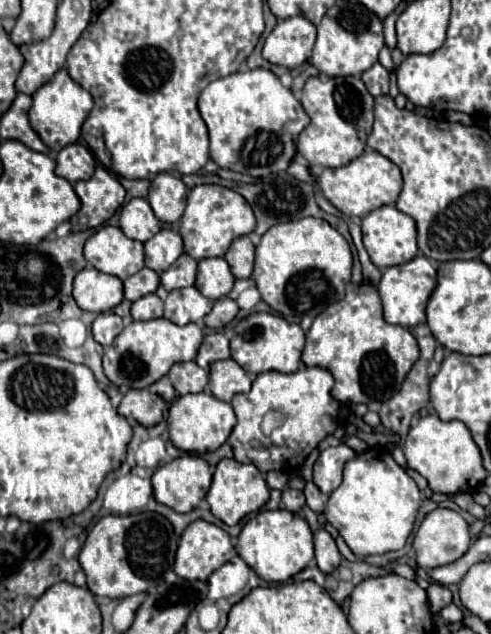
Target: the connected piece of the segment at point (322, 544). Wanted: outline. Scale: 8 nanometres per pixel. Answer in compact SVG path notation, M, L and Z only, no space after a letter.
M323 528L315 534L315 560L317 560L317 566L321 568L321 572L325 572L325 574L333 572L341 562L341 554L335 546L335 540Z

